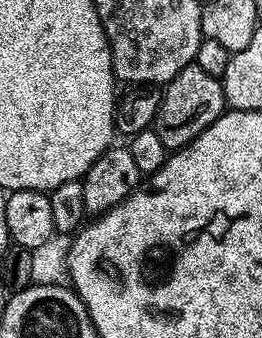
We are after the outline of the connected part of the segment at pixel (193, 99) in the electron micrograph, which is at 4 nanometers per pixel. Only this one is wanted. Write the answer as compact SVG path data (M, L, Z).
M187 64L184 69L163 85L160 95L160 105L154 121L154 127L158 138L169 150L185 148L206 126L210 126L217 118L223 116L226 111L224 99L224 86L217 77L206 74L195 64Z

